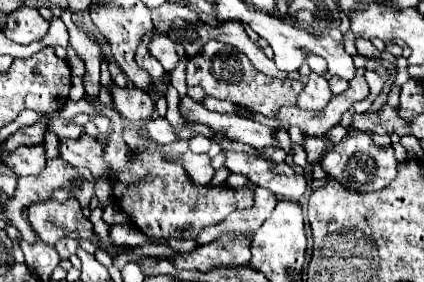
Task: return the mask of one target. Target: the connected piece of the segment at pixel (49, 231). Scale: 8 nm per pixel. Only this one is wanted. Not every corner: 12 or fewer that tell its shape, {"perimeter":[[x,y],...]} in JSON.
{"perimeter":[[73,196],[32,204],[27,218],[48,245],[88,239],[112,257],[132,247],[102,243]]}

